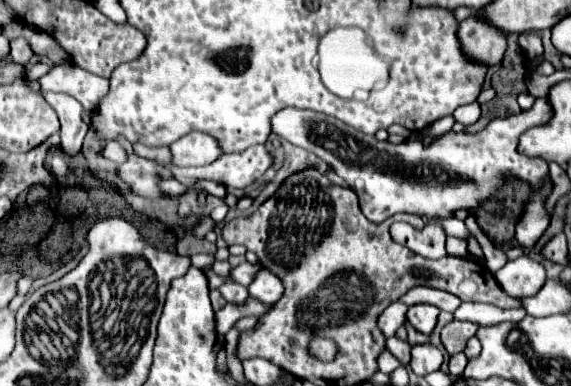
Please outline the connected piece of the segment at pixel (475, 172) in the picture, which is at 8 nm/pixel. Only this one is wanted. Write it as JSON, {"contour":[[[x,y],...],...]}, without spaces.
{"contour":[[[536,98],[532,109],[504,119],[492,119],[484,131],[474,135],[448,133],[430,145],[422,145],[422,139],[390,145],[388,141],[376,141],[372,135],[364,135],[342,121],[336,121],[336,117],[310,109],[284,107],[272,117],[272,133],[332,165],[334,171],[356,191],[362,213],[374,223],[396,213],[414,213],[428,219],[452,217],[452,211],[456,209],[474,209],[480,201],[498,197],[506,175],[512,173],[534,187],[534,195],[516,225],[514,235],[520,247],[532,249],[550,223],[550,217],[544,211],[544,197],[538,193],[540,181],[548,175],[548,163],[540,157],[518,153],[518,141],[522,133],[546,125],[552,116],[553,110],[547,99]]]}

